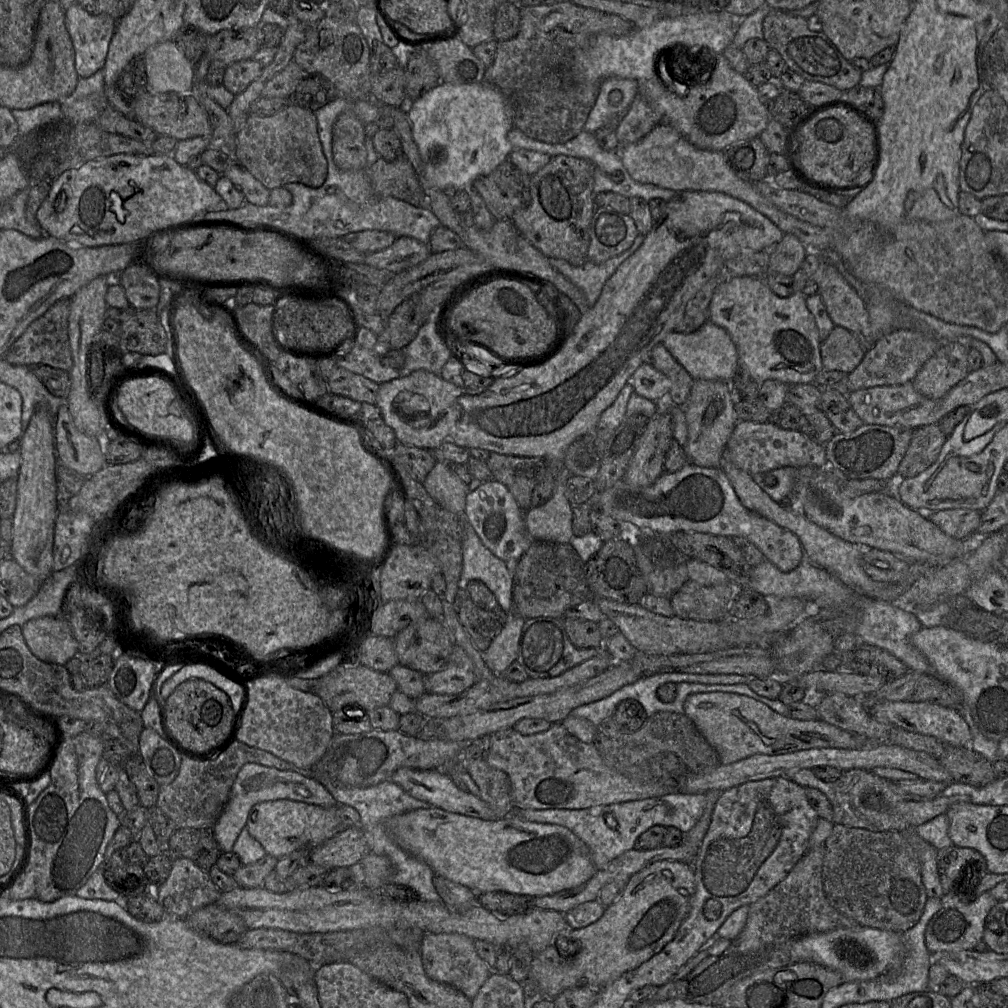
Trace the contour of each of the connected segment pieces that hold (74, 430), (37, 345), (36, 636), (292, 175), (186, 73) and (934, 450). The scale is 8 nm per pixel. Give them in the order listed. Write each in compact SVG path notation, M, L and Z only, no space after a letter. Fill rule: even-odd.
M68 404L59 407L54 416L54 438L58 462L83 477L90 477L101 470L107 463L104 444L101 437L93 437L80 431L74 424L68 410Z
M70 298L54 303L41 317L27 327L5 354L5 359L13 365L48 365L69 372L73 366L68 335L69 313Z
M64 617L31 619L22 626L22 634L32 654L44 662L65 665L78 655L78 642Z
M292 103L272 116L249 115L235 135L233 156L269 190L287 183L318 188L328 175L328 163L319 139L315 113Z
M174 40L155 44L144 53L146 91L159 94L175 92L192 94L195 67L186 58Z
M937 423L914 429L909 447L898 466L897 475L911 478L927 469L936 461L946 439L947 436Z

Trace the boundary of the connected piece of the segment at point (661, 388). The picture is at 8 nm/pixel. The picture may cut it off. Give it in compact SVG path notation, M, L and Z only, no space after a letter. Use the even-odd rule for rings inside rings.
M642 363L627 383L632 384L637 395L654 402L665 401L671 388L668 377L647 363Z

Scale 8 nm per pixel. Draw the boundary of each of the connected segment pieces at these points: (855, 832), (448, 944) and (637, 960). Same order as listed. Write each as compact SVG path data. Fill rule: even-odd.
M834 824L825 842L822 878L823 890L829 903L857 925L873 929L906 932L919 921L928 900L916 853L905 834L898 831L873 832Z
M425 933L419 948L427 976L452 986L469 999L476 996L481 986L493 972L492 967L476 952L474 939L459 933Z
M660 860L632 875L620 897L607 906L603 915L596 922L567 932L560 932L555 944L535 955L528 977L540 989L544 998L553 999L569 988L586 987L600 989L623 973L635 969L652 956L660 952L678 931L690 909L690 901L695 891L695 874L691 862ZM559 939L573 939L577 944L577 953L571 957L562 956L557 947Z

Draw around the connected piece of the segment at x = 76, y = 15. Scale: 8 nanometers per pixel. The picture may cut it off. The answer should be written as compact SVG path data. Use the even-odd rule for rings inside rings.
M77 2L65 9L65 24L75 50L75 69L80 78L88 78L103 69L117 21L108 14L91 14Z

